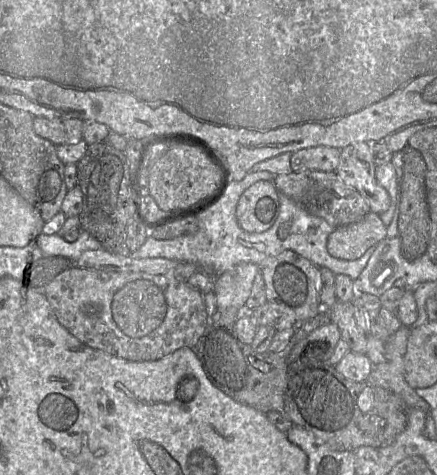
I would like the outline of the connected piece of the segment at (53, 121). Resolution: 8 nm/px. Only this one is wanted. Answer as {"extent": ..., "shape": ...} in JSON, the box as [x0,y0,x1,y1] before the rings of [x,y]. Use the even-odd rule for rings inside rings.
{"extent":[33,117,85,146],"shape":[[[34,117],[33,130],[37,136],[59,146],[83,140],[85,124],[77,118]]]}

